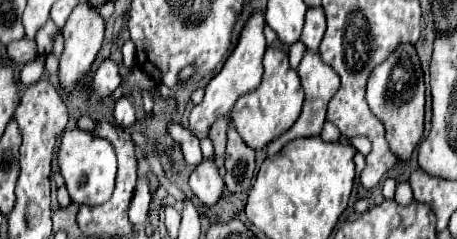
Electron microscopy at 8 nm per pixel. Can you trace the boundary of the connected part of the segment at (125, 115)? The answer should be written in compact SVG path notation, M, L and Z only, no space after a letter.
M119 97L113 107L113 119L119 127L129 127L135 123L135 109L127 97Z

